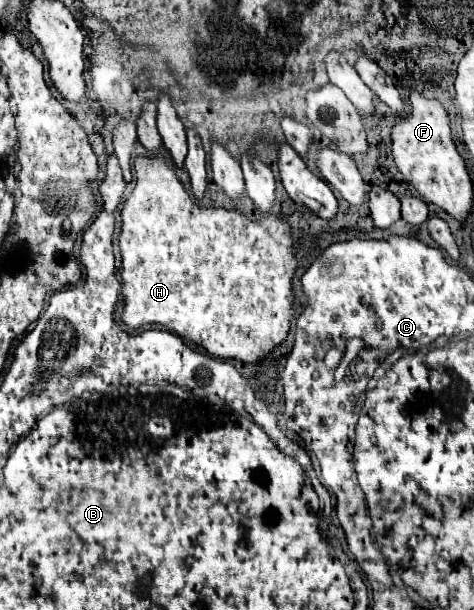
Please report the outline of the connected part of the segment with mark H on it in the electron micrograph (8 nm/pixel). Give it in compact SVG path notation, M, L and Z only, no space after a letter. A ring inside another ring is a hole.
M136 157L134 169L138 173L136 187L130 193L130 197L124 201L124 207L120 211L122 233L118 239L118 247L122 253L122 273L120 273L122 275L122 295L124 295L122 321L132 329L138 329L142 325L162 325L164 329L204 347L208 355L220 357L220 359L236 359L242 363L258 363L264 357L268 357L288 337L290 321L296 313L296 297L294 297L294 287L292 287L292 275L298 267L298 261L294 255L292 229L286 223L286 219L276 217L276 215L268 215L268 217L260 217L260 219L252 221L250 217L246 217L242 207L228 207L226 209L226 207L212 207L212 205L198 203L192 195L188 195L188 191L184 189L184 185L176 177L174 165L168 165L164 157Z

